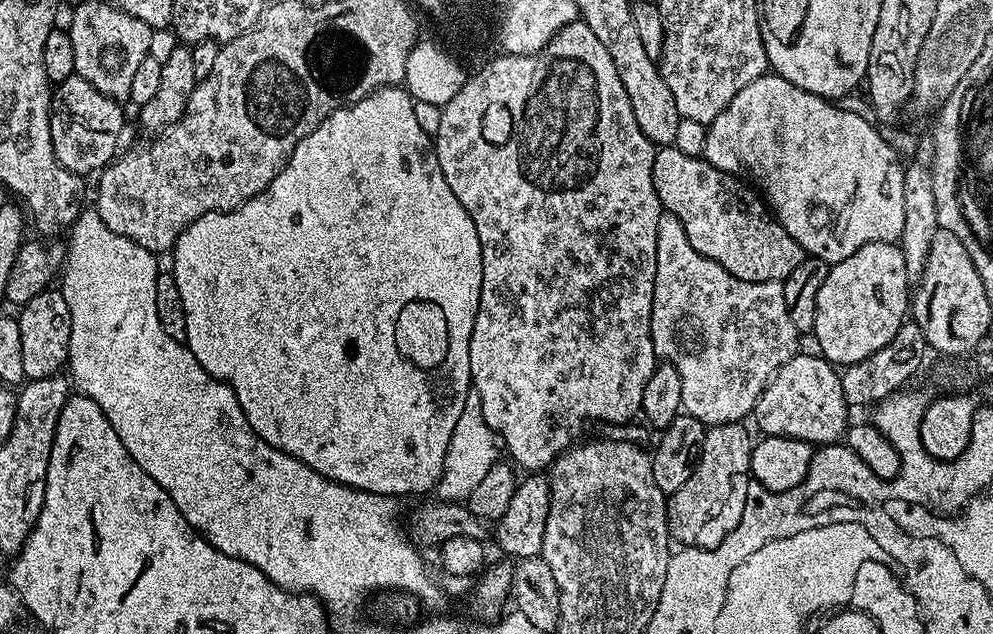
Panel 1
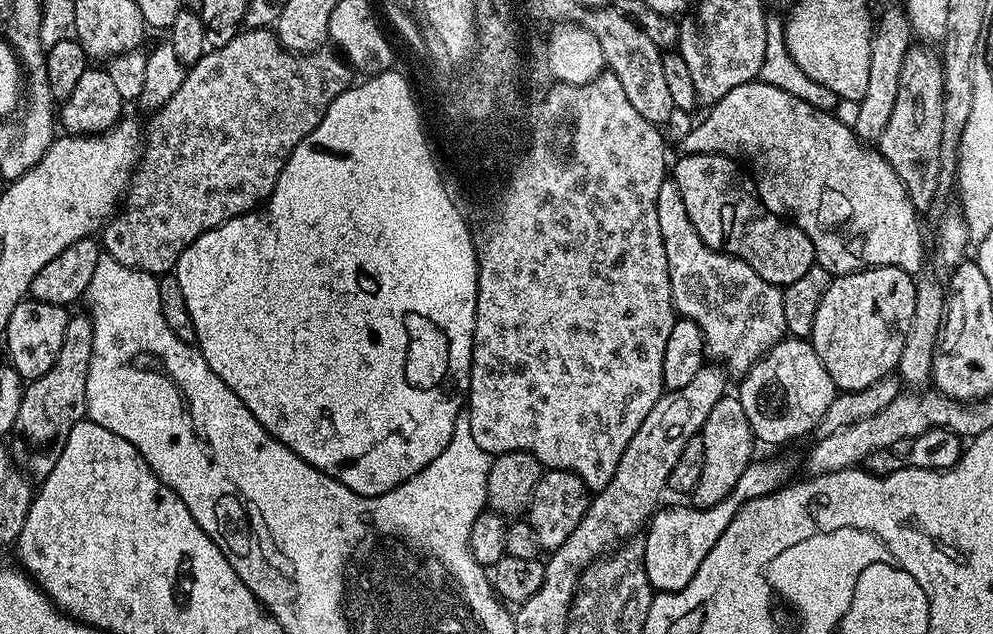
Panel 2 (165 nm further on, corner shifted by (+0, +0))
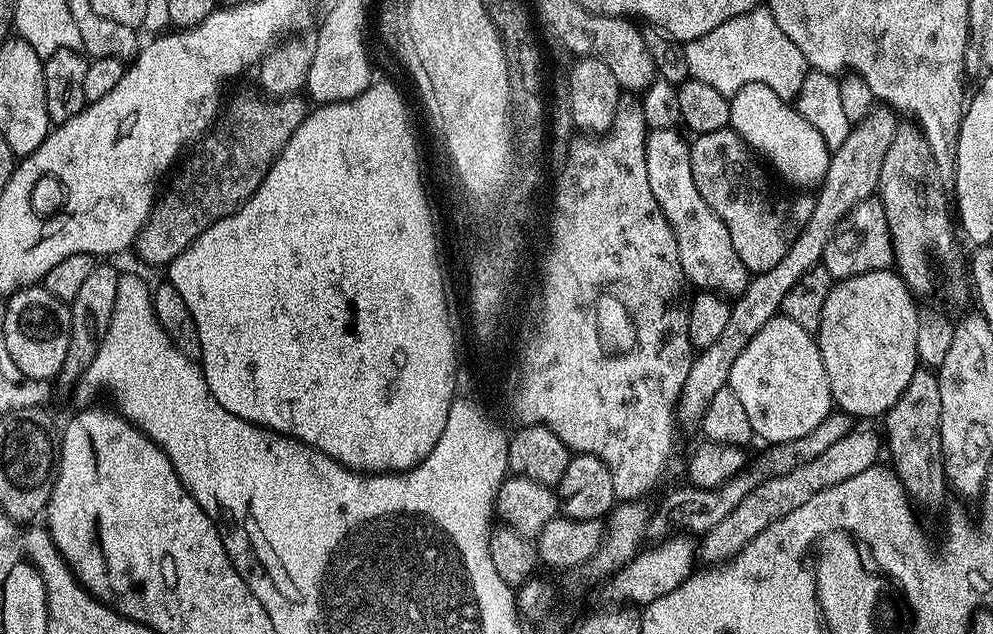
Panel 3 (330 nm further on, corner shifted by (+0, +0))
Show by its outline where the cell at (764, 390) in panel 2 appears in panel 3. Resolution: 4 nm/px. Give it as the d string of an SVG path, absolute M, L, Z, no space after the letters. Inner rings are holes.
M778 314L754 338L750 338L750 346L742 350L734 366L730 366L730 378L727 387L738 394L738 402L742 402L742 410L746 410L746 418L750 418L750 426L757 437L760 436L768 446L789 444L798 438L806 438L822 418L833 411L832 391L822 366L820 348L817 346L813 333L783 314Z

